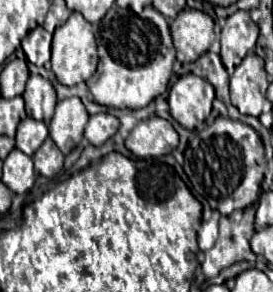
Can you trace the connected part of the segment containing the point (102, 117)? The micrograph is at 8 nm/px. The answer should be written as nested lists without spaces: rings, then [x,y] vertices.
[[[104,112],[104,114],[94,114],[94,116],[90,116],[90,120],[88,120],[88,124],[86,124],[84,138],[86,138],[92,146],[100,148],[108,138],[112,138],[112,136],[116,134],[118,126],[120,126],[120,122],[118,122],[116,116],[108,114],[108,112]]]

